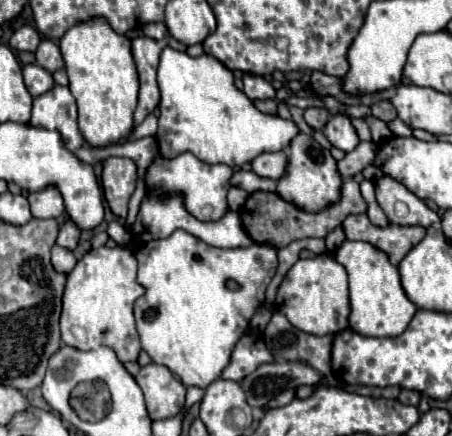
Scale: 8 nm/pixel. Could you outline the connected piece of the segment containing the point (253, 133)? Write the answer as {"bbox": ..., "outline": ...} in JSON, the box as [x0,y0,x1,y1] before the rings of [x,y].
{"bbox":[158,47,298,169],"outline":[[[166,47],[160,55],[158,65],[158,85],[160,85],[160,117],[158,117],[158,145],[160,155],[164,159],[174,159],[180,153],[194,153],[204,163],[224,163],[232,169],[240,169],[244,163],[250,163],[254,157],[262,153],[282,151],[290,145],[292,137],[298,135],[298,127],[294,121],[280,119],[278,115],[260,113],[248,97],[234,85],[232,71],[220,65],[212,55],[190,57],[188,53],[180,53],[172,47]]]}

